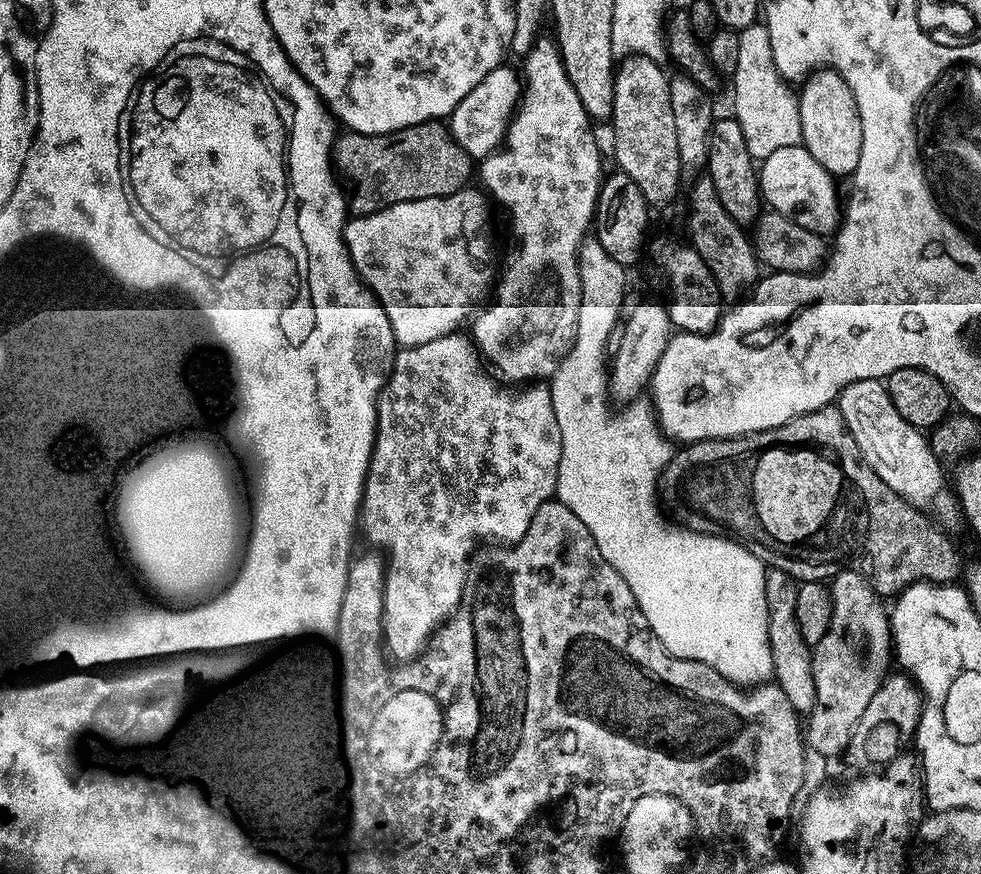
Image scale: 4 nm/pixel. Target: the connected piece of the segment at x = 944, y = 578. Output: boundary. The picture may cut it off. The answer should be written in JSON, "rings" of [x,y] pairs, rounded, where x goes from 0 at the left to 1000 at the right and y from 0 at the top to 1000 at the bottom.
{"rings":[[[855,466],[848,471],[848,513],[860,522],[864,540],[869,540],[869,545],[877,549],[877,558],[881,558],[881,650],[877,657],[885,668],[897,682],[909,684],[930,668],[965,668],[973,665],[981,654],[973,625],[939,582],[925,577],[918,568],[911,565],[911,561],[907,561],[907,556],[903,556],[903,551],[899,551],[899,547],[895,547],[884,531],[873,531],[877,514],[860,486]]]}

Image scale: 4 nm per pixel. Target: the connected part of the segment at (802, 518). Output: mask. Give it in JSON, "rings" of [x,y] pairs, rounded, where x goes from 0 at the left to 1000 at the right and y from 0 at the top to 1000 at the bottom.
{"rings":[[[788,511],[776,517],[766,548],[767,573],[779,609],[786,619],[804,625],[821,621],[835,606],[858,562],[859,549],[852,531],[823,511]]]}

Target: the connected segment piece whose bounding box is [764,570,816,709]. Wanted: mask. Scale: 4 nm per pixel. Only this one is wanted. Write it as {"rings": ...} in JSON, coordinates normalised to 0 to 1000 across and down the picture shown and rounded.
{"rings":[[[784,653],[779,661],[779,684],[783,703],[783,731],[785,741],[795,749],[794,786],[803,795],[803,802],[812,810],[821,805],[827,811],[832,805],[831,780],[828,778],[828,756],[825,743],[815,730],[811,719],[811,675],[812,665],[806,664],[803,654]]]}

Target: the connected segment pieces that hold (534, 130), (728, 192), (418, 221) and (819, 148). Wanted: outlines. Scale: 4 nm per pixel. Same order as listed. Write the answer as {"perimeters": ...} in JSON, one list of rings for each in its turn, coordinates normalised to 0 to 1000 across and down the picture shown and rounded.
{"perimeters":[[[[547,45],[539,57],[538,63],[533,65],[534,82],[532,78],[533,96],[530,117],[527,119],[521,137],[518,138],[518,150],[514,152],[514,164],[506,173],[501,174],[498,178],[494,178],[487,188],[487,206],[489,201],[490,208],[493,209],[491,212],[492,219],[503,230],[506,228],[518,241],[518,261],[522,264],[522,280],[519,281],[518,289],[514,293],[514,308],[511,311],[509,308],[508,319],[504,325],[504,338],[501,340],[501,343],[503,342],[502,349],[499,349],[499,343],[496,350],[490,351],[480,363],[481,380],[479,379],[479,388],[485,395],[486,404],[496,415],[497,412],[502,415],[503,423],[507,426],[505,429],[511,436],[517,437],[522,442],[530,442],[535,437],[558,436],[566,428],[571,415],[577,410],[579,402],[585,396],[585,387],[589,378],[589,355],[591,354],[591,279],[600,269],[601,257],[604,255],[608,245],[608,228],[612,221],[614,209],[612,169],[608,166],[607,153],[603,152],[603,146],[606,146],[604,138],[600,137],[593,117],[589,117],[589,108],[585,108],[585,98],[577,85],[568,51],[562,45],[559,46]]],[[[749,135],[742,137],[727,136],[722,151],[722,176],[720,180],[720,204],[726,209],[726,216],[736,240],[755,259],[770,257],[777,243],[777,230],[773,219],[773,197],[769,184],[758,167],[756,146]]],[[[481,213],[468,215],[458,224],[443,224],[442,227],[426,227],[422,231],[406,231],[397,238],[385,240],[376,247],[359,247],[351,259],[351,279],[359,296],[359,303],[363,305],[363,312],[371,322],[376,334],[387,344],[387,349],[393,355],[393,364],[398,364],[398,373],[404,383],[404,392],[409,399],[425,398],[434,391],[442,391],[442,387],[460,384],[466,379],[469,370],[476,367],[482,360],[483,355],[488,354],[494,347],[499,331],[504,325],[504,307],[502,311],[502,295],[497,286],[497,233],[492,219],[484,220]]],[[[836,80],[823,88],[823,90],[819,93],[818,100],[820,100],[820,102],[817,104],[814,103],[813,105],[813,130],[815,132],[815,158],[818,168],[828,177],[828,183],[834,185],[834,190],[838,190],[849,204],[857,204],[856,201],[860,201],[860,204],[867,203],[869,198],[872,197],[873,191],[875,190],[875,181],[877,180],[877,173],[879,172],[879,140],[877,138],[875,121],[873,120],[871,108],[866,103],[866,98],[858,88],[852,86],[851,81]]]]}

